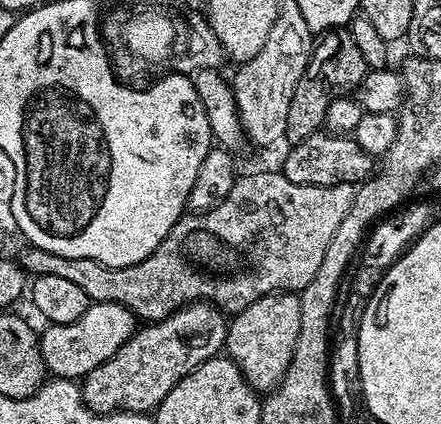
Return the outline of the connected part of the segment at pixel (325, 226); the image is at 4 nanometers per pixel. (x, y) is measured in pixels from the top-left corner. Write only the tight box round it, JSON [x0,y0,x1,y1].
[20,172,354,323]

